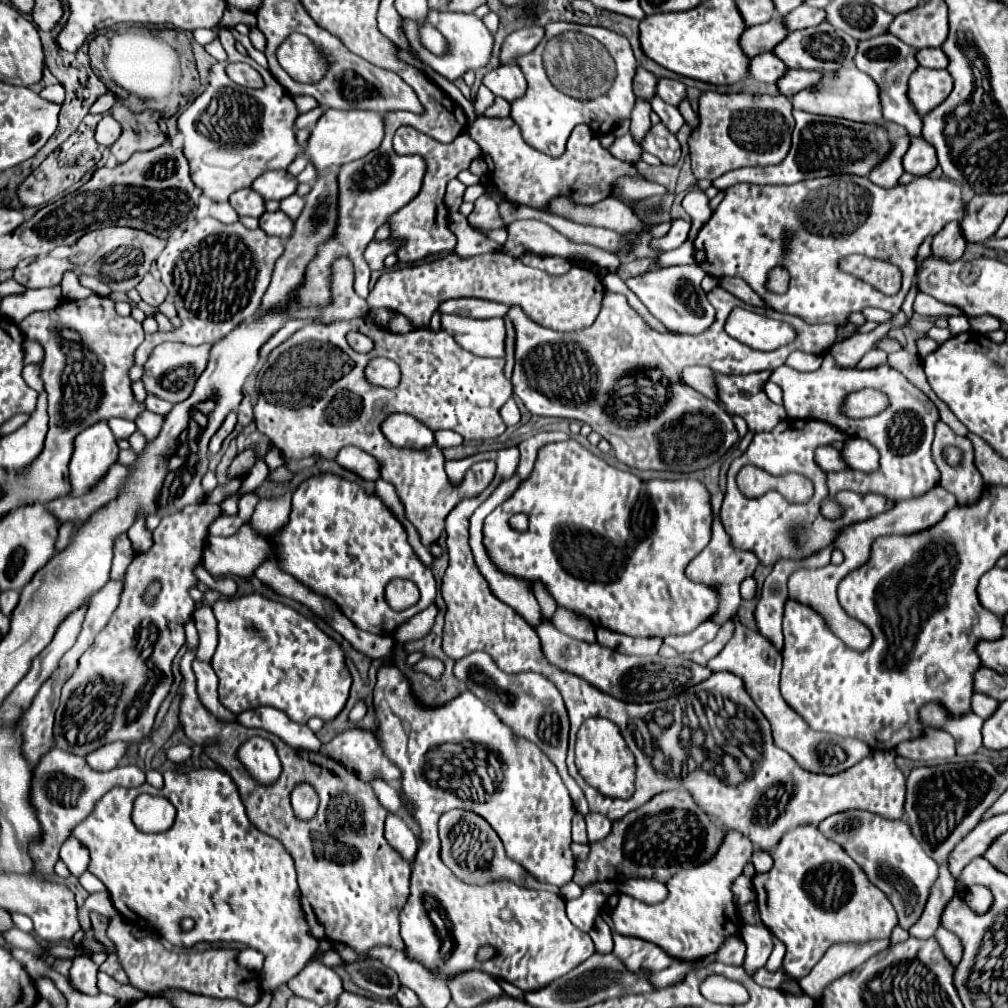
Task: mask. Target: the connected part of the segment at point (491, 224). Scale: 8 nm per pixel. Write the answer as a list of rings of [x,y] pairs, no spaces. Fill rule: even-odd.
[[[481,195],[477,201],[475,201],[475,209],[473,213],[467,217],[469,223],[477,229],[483,229],[483,231],[493,231],[493,229],[505,229],[505,223],[499,215],[499,207],[493,199],[489,199],[487,195]]]

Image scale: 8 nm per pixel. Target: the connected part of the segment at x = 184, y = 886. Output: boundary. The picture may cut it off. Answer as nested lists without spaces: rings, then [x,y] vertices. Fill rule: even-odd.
[[[197,769],[189,773],[165,771],[165,787],[155,789],[147,783],[125,789],[115,787],[105,793],[85,821],[73,827],[71,837],[79,839],[91,853],[89,871],[99,877],[109,889],[113,907],[121,917],[137,929],[151,929],[175,947],[187,949],[197,943],[243,943],[261,951],[265,956],[260,972],[261,986],[265,991],[287,983],[299,969],[303,969],[317,949],[317,939],[307,933],[305,913],[299,901],[297,871],[291,853],[275,837],[259,831],[251,821],[241,803],[237,785],[221,769]],[[141,793],[161,795],[173,803],[177,817],[171,829],[163,833],[141,833],[133,821],[133,801]],[[191,917],[195,929],[181,933],[179,921]]]

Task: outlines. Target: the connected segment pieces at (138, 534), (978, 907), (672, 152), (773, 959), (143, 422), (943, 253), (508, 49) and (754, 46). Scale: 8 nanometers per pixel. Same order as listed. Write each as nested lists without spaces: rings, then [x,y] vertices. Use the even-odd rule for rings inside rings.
[[[139,517],[139,521],[135,521],[135,525],[129,529],[127,537],[137,553],[147,551],[151,547],[151,533],[145,529],[145,517]]]
[[[973,885],[968,888],[969,895],[966,895],[967,905],[976,913],[987,912],[993,902],[991,891],[982,885]]]
[[[663,123],[651,127],[649,135],[643,141],[643,151],[659,157],[665,165],[677,163],[679,155],[681,155],[681,147],[679,147],[675,135],[671,135]]]
[[[771,933],[771,937],[772,937],[774,947],[765,965],[765,968],[771,972],[774,972],[777,969],[779,969],[779,967],[782,967],[782,962],[783,962],[786,948],[784,944],[780,940],[778,940],[772,933]]]
[[[147,411],[135,419],[137,429],[143,431],[147,441],[151,441],[151,437],[157,437],[161,423],[163,423],[163,417],[155,417],[155,413],[147,413]]]
[[[951,221],[945,225],[931,241],[931,255],[945,261],[957,261],[961,259],[965,251],[965,239],[959,229],[959,221]]]
[[[531,25],[525,29],[519,29],[511,35],[507,35],[507,39],[503,41],[501,47],[501,63],[511,63],[515,61],[519,55],[531,53],[545,37],[545,27],[541,25]]]
[[[773,17],[767,23],[747,27],[743,31],[743,35],[739,37],[739,47],[749,59],[753,59],[755,55],[759,55],[763,51],[771,51],[779,41],[783,41],[783,37],[787,33],[789,31],[783,29],[783,25],[779,25],[779,19]]]

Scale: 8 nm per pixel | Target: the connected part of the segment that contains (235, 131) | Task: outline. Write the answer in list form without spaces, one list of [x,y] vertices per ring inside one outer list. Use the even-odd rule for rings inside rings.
[[[223,29],[219,37],[227,51],[227,61],[211,67],[209,87],[179,115],[177,123],[185,135],[183,151],[191,165],[193,183],[213,201],[227,201],[233,191],[249,187],[261,173],[269,169],[287,169],[287,165],[301,153],[301,147],[297,147],[293,129],[299,111],[287,89],[265,67],[235,49],[235,39],[229,29]],[[235,61],[249,63],[257,69],[265,79],[265,87],[237,87],[225,73],[225,65]]]

